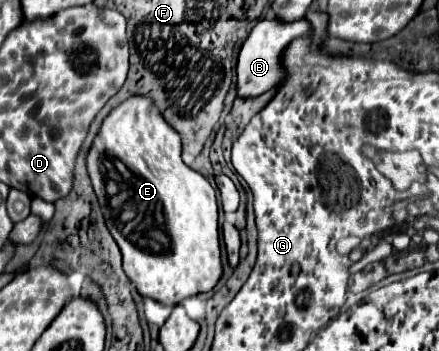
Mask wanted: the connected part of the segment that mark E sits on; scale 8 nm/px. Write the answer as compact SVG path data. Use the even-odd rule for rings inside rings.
M131 95L111 109L87 151L85 165L105 225L121 249L123 271L143 297L177 305L191 295L211 291L215 287L223 273L217 231L217 195L201 173L183 163L181 137L163 119L153 99L145 95Z

